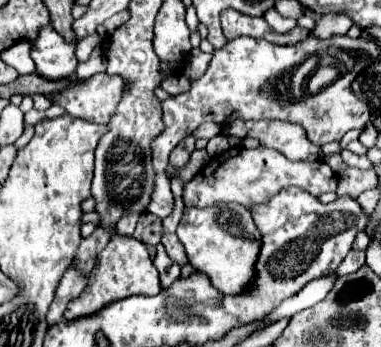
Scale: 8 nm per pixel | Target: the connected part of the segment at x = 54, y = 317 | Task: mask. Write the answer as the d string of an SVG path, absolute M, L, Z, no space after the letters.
M72 266L64 272L62 280L60 280L60 286L56 290L56 298L50 306L50 312L48 312L48 324L58 324L64 320L64 310L68 306L68 302L72 298L76 298L82 288L86 286L86 276L82 276L80 272L76 272Z

